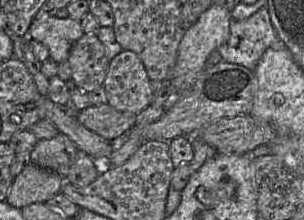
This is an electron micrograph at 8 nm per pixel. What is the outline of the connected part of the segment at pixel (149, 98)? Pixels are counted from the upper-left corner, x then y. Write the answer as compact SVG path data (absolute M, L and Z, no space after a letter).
M123 50L110 61L103 87L110 106L134 115L151 106L154 98L144 64L130 50Z

